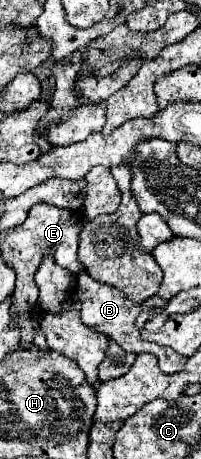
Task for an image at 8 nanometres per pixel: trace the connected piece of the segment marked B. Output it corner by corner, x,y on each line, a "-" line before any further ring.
81,272
79,276
76,276
76,297
81,304
81,320
85,326
97,330
97,332
103,332
107,334
109,338
113,338
117,344
121,344
123,350
127,352
133,352
133,354
143,354
143,352
149,352
153,356
157,356
159,360
159,368
167,374
173,374
173,372
179,372
179,368
183,368
185,360
183,356
179,356
175,350
171,348
165,348
165,346
159,346
159,344
153,344
149,340
143,340
141,338
141,332
137,330
135,326
135,318
137,314
141,312
141,304
137,302
131,302
121,290
113,288
113,286
107,286
107,284
99,284
97,280
93,280
87,272

